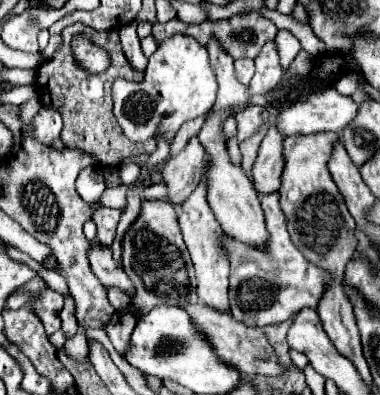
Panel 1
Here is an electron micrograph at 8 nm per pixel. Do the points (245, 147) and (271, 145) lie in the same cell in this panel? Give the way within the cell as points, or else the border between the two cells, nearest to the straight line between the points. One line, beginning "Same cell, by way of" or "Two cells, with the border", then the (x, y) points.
Two cells, with the border (253, 183), (253, 161), (256, 161), (257, 149), (259, 149), (263, 137), (267, 134)

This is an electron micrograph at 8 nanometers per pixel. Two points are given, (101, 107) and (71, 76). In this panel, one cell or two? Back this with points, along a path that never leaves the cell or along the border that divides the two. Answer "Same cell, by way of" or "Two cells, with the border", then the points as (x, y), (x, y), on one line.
Same cell, by way of (90, 107)

